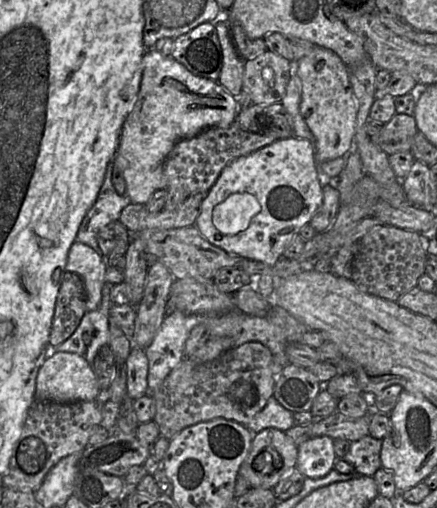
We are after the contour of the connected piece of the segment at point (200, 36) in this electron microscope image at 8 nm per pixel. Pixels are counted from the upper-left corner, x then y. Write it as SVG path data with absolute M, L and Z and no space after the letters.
M202 23L175 38L172 58L195 75L218 81L223 54L215 23Z

